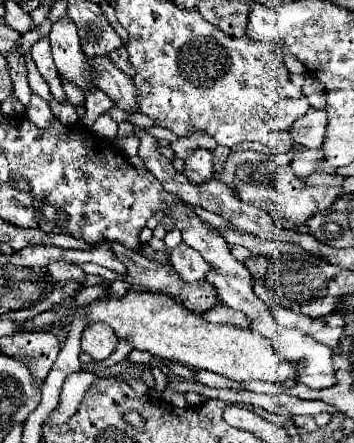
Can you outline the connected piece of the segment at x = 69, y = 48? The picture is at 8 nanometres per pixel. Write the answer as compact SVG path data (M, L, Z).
M61 17L53 21L49 39L51 39L51 51L53 51L53 59L59 73L67 81L81 87L83 91L93 89L95 83L93 83L91 67L87 65L87 57L81 51L77 27L71 23L71 19Z

